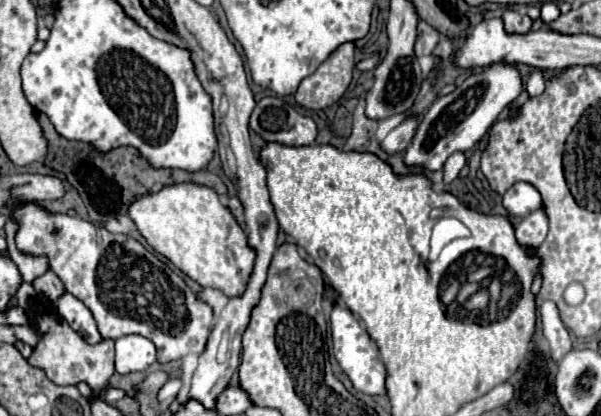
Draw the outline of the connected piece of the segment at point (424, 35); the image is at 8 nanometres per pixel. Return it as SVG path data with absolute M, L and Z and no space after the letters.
M419 22L419 32L417 32L417 42L415 42L415 56L429 56L433 52L433 48L439 42L439 32L435 28L431 28L427 22Z

